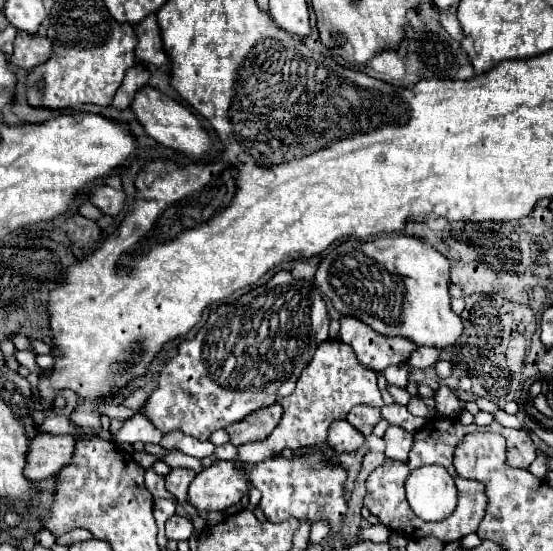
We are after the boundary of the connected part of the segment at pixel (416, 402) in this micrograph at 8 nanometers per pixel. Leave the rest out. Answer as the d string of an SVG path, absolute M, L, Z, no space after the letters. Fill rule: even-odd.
M409 381L408 383L408 393L410 393L410 401L408 401L408 411L412 415L418 415L418 417L428 417L428 407L424 403L424 399L418 395L418 384L414 381Z

